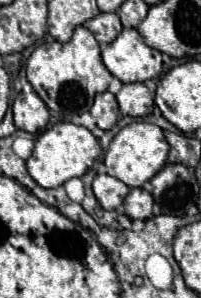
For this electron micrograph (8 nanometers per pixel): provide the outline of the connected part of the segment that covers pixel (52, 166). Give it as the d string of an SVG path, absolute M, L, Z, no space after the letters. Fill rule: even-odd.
M57 122L37 136L35 152L27 160L27 170L39 186L57 188L75 176L83 176L93 166L93 160L99 156L101 156L99 140L87 128L71 122Z

